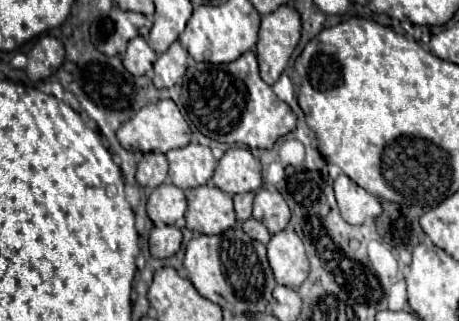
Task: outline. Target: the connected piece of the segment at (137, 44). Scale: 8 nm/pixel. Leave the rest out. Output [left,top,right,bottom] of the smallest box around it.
[123,37,157,75]

